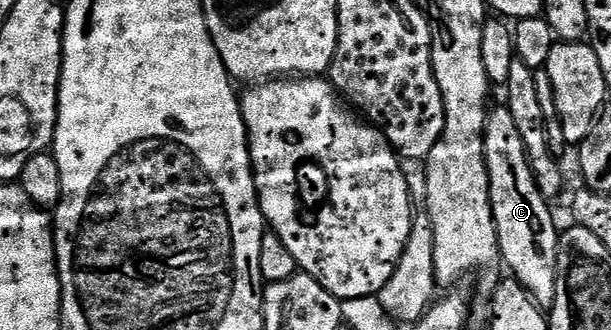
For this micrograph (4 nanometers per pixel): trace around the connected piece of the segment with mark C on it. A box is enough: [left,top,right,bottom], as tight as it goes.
[484,105,559,309]

